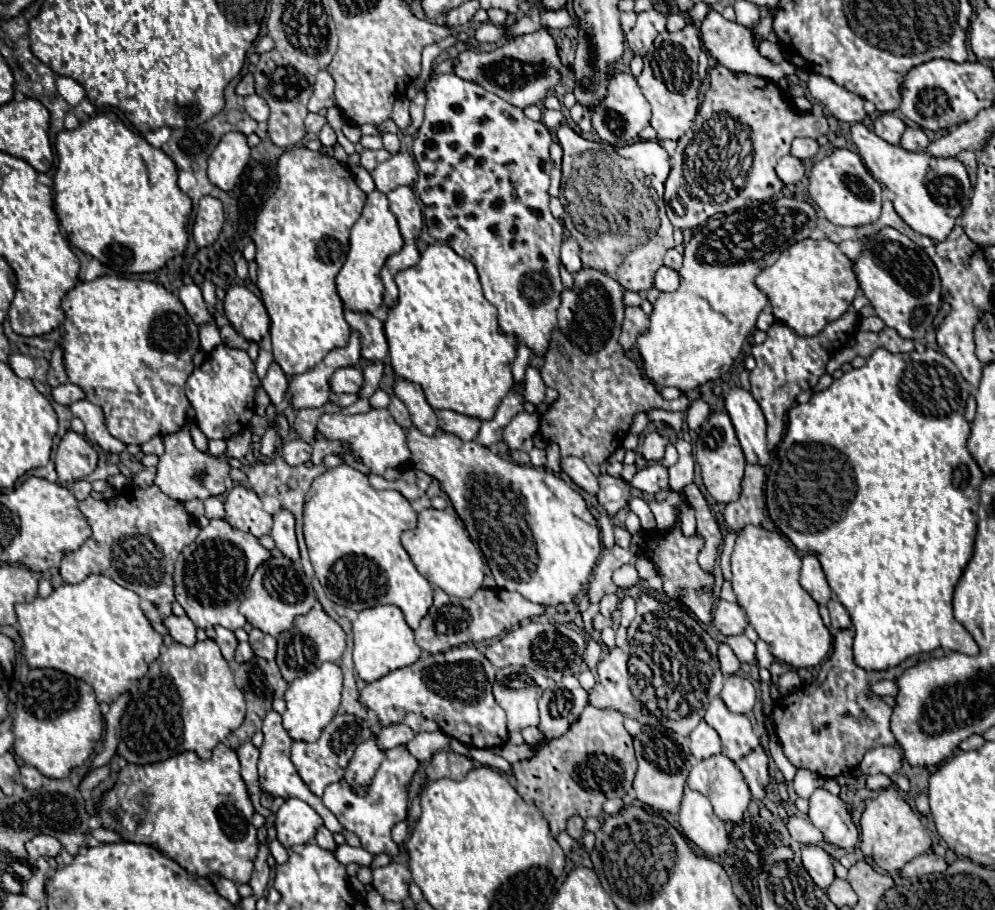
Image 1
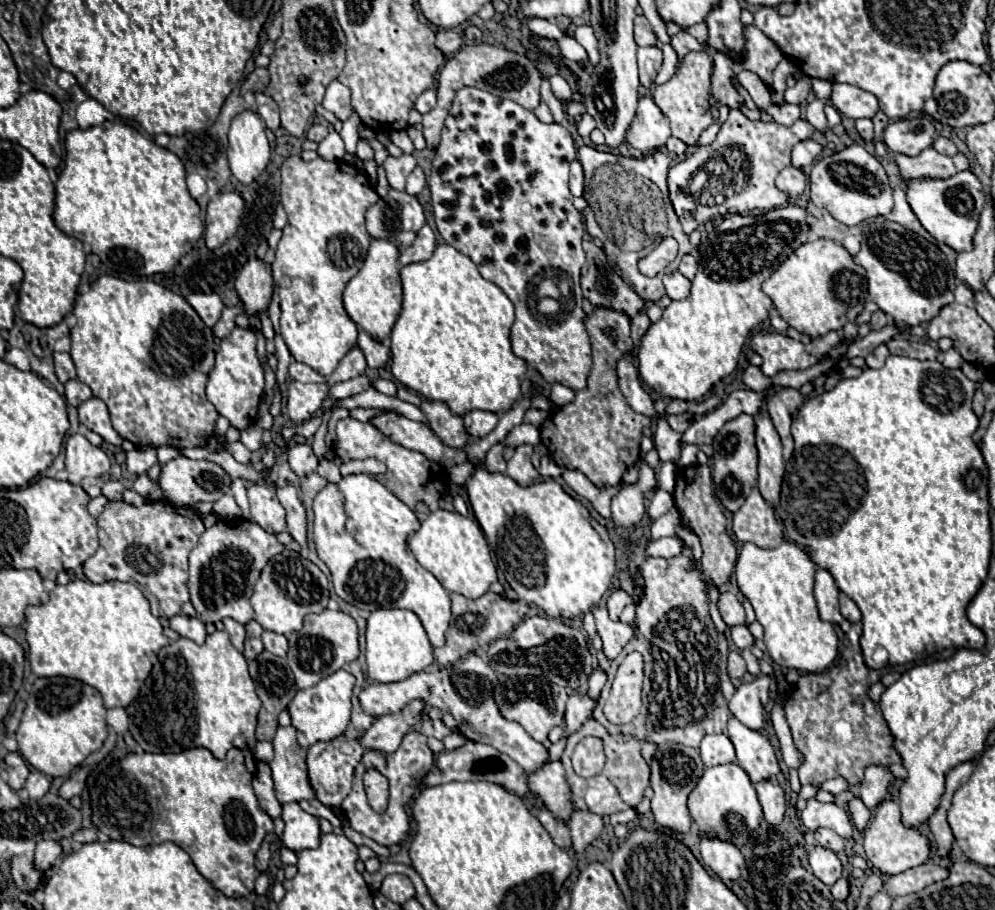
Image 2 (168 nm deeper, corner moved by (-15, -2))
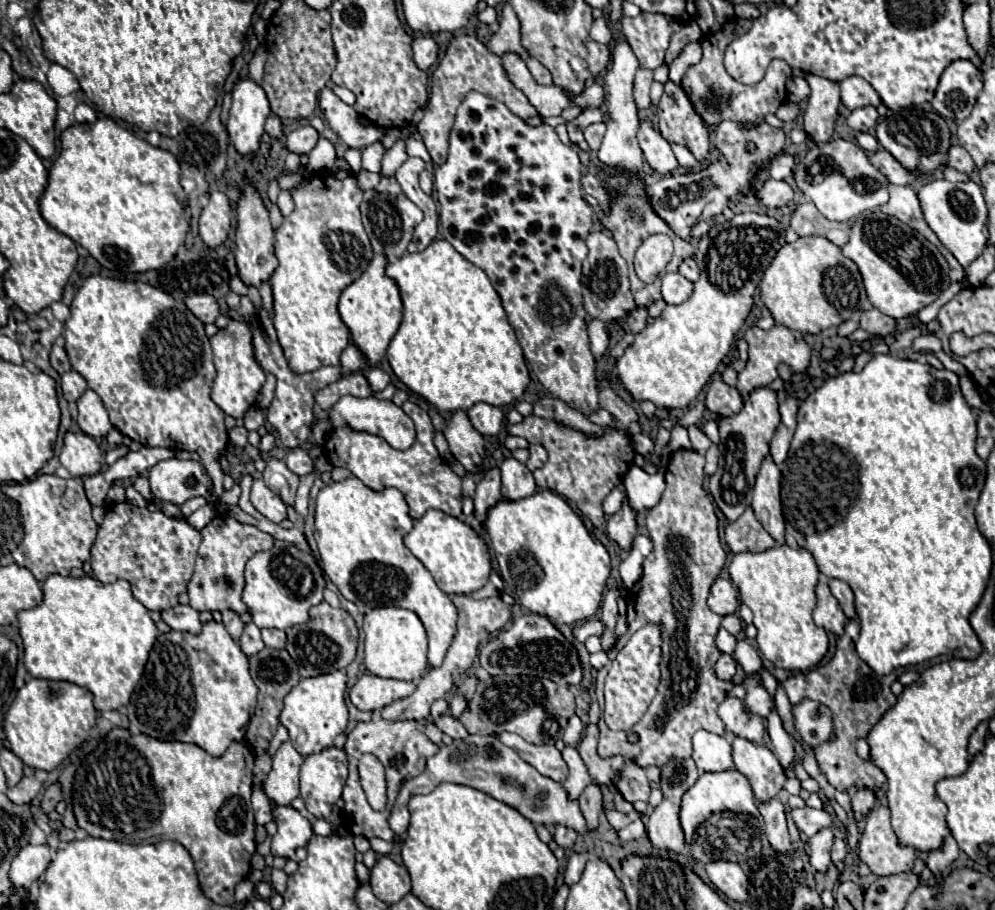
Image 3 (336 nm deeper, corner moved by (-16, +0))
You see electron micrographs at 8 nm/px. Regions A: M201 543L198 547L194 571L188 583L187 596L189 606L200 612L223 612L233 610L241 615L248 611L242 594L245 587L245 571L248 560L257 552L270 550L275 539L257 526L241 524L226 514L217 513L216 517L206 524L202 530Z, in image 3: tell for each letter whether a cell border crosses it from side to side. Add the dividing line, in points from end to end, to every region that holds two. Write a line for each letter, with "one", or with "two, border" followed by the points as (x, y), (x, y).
A: one

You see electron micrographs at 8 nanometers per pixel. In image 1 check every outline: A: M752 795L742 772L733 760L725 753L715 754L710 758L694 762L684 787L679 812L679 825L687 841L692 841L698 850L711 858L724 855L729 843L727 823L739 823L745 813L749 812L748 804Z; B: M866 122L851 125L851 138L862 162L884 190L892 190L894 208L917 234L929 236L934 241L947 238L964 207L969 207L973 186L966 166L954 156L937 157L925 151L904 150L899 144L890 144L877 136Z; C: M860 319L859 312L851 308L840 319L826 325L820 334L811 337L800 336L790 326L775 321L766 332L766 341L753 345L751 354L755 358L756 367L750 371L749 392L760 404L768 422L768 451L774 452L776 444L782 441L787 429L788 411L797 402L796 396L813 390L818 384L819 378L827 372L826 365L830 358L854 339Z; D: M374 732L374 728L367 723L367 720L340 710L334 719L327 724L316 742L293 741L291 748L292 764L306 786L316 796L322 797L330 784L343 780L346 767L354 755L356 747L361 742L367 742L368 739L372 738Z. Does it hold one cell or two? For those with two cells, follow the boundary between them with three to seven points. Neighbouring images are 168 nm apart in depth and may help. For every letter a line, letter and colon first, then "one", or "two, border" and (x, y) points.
A: two, border (687, 787), (689, 786), (692, 789), (701, 791), (709, 799), (713, 811), (726, 823)
B: one
C: one
D: one

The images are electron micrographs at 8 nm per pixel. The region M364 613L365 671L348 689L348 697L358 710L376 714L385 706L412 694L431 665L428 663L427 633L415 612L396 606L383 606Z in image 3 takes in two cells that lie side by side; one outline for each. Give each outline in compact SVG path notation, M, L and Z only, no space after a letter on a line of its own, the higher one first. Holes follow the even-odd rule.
M383 606L364 612L365 655L367 673L396 680L419 683L431 665L428 663L427 633L415 612L396 606Z
M364 671L348 689L348 697L358 710L376 714L385 706L412 694L416 687L415 682L380 678Z

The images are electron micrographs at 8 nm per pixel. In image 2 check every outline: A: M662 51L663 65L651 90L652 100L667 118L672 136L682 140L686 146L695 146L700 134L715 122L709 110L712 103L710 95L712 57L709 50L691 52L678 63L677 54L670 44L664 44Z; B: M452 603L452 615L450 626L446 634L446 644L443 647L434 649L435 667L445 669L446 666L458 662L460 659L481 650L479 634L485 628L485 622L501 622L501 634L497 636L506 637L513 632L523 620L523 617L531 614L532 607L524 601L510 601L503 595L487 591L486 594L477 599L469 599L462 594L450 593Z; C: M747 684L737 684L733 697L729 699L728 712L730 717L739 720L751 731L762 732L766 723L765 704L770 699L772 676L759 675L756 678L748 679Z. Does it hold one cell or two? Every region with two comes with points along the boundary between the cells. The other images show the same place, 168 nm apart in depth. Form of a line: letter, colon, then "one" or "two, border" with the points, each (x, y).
A: two, border (678, 63), (668, 80), (654, 85)
B: one
C: one

